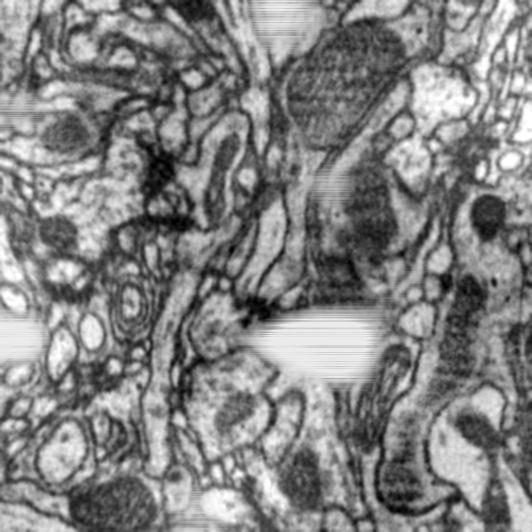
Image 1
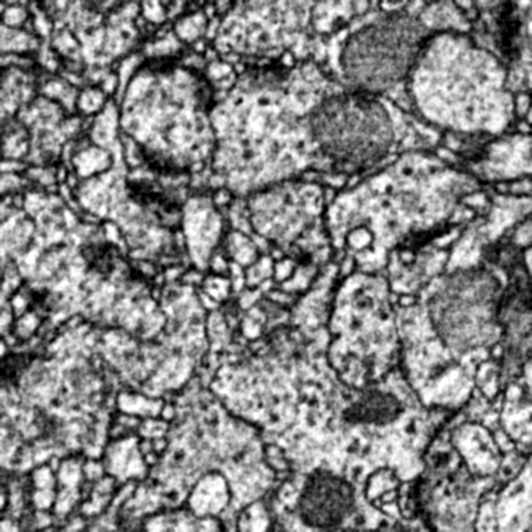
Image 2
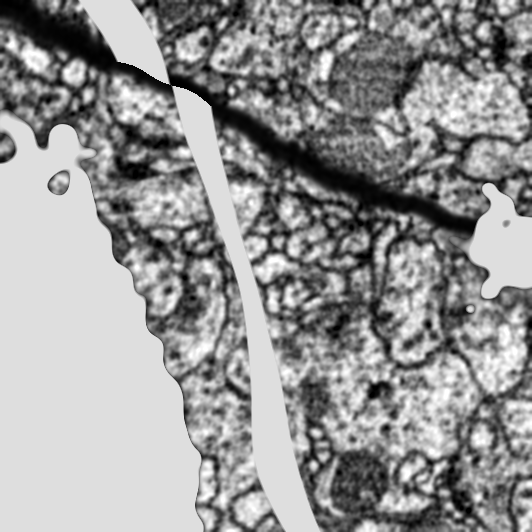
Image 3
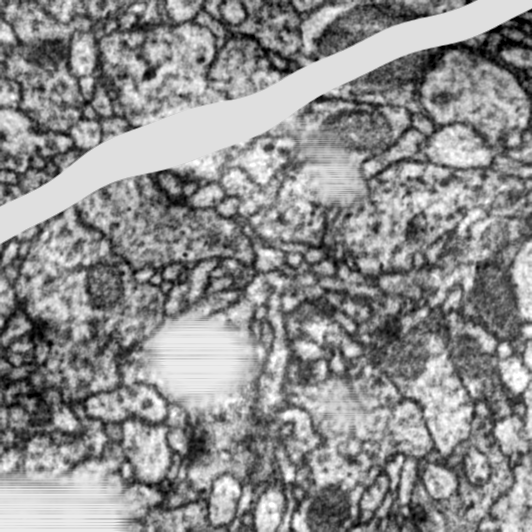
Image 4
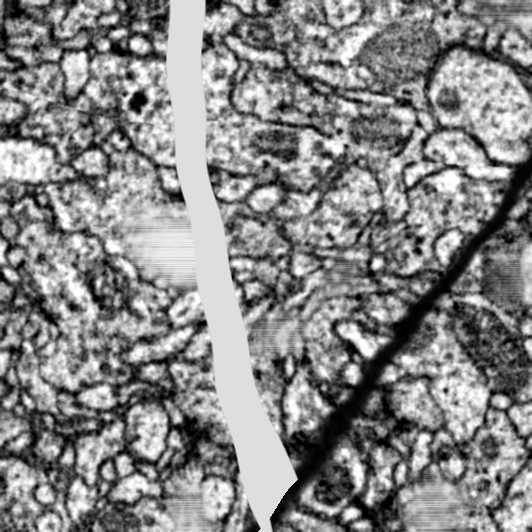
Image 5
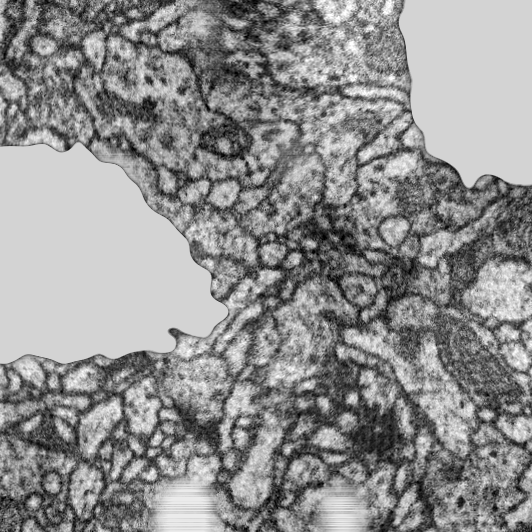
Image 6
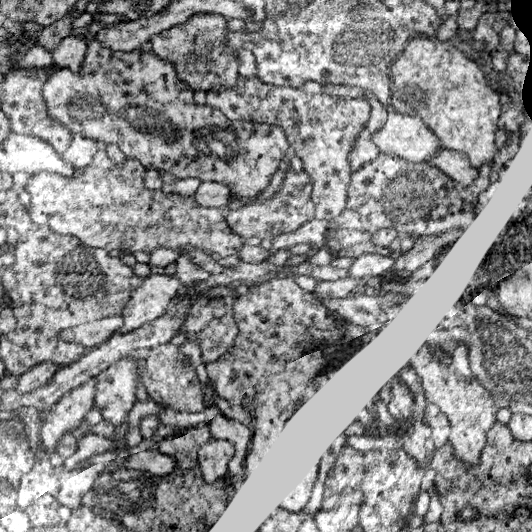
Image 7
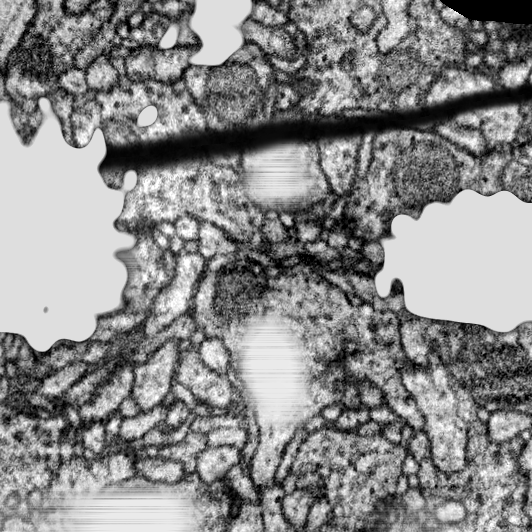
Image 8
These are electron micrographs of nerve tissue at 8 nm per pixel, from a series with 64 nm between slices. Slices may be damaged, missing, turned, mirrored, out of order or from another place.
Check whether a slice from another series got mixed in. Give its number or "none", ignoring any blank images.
1

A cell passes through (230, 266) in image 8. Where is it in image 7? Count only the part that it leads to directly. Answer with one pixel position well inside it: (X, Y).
(209, 323)

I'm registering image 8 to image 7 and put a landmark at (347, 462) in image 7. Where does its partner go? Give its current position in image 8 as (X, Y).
(314, 444)

